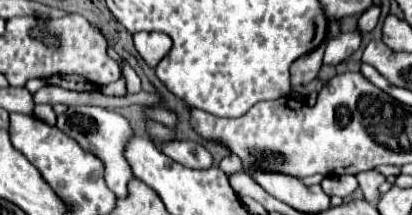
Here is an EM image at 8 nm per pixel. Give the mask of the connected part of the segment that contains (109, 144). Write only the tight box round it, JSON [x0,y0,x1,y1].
[56,106,134,198]

